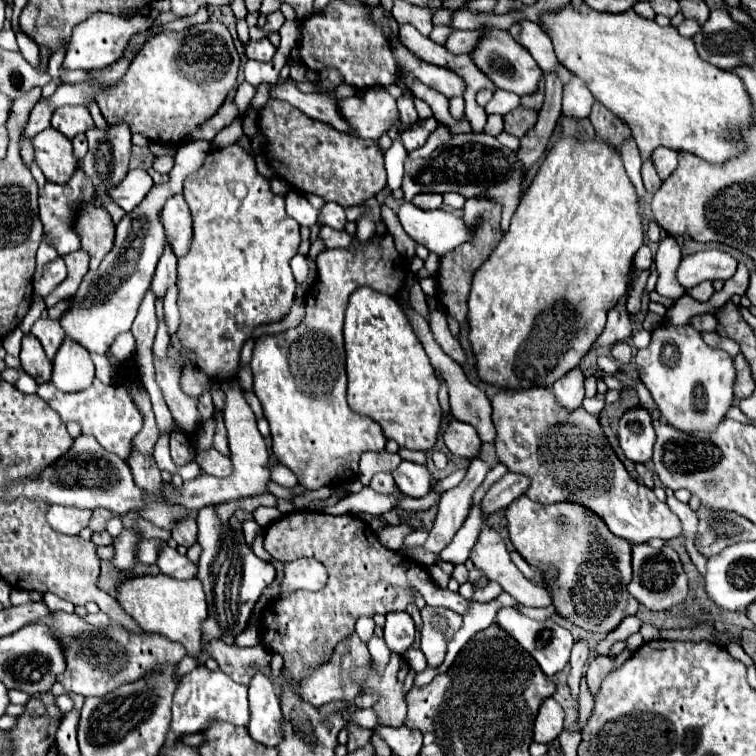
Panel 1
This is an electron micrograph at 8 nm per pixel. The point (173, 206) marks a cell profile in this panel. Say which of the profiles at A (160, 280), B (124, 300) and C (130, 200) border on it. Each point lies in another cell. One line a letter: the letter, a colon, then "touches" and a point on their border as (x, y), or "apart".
A: touches (171, 248)
B: touches (160, 212)
C: apart

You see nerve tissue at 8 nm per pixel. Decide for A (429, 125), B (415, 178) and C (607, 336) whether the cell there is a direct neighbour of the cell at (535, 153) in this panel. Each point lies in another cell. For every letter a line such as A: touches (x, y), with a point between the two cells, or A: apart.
A: apart
B: touches (520, 162)
C: apart

